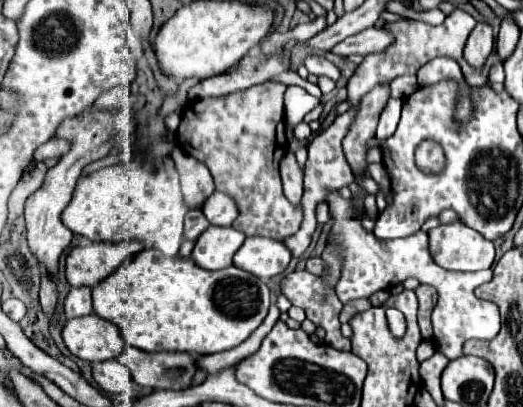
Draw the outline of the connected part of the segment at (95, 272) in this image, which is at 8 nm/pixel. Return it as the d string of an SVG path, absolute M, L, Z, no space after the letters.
M138 241L78 245L66 257L66 281L70 287L94 287L142 249Z

